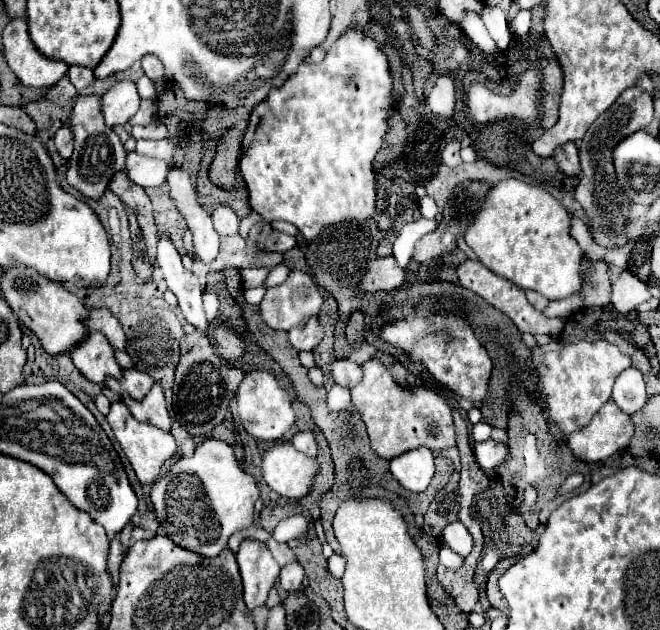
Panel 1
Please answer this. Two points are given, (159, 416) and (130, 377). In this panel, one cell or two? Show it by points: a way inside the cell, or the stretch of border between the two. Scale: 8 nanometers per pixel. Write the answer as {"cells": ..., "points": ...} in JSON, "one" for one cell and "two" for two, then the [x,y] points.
{"cells":"two","points":[[122,397],[129,395],[132,400],[141,402],[141,399],[144,399],[145,395],[148,395],[148,392],[157,383]]}

